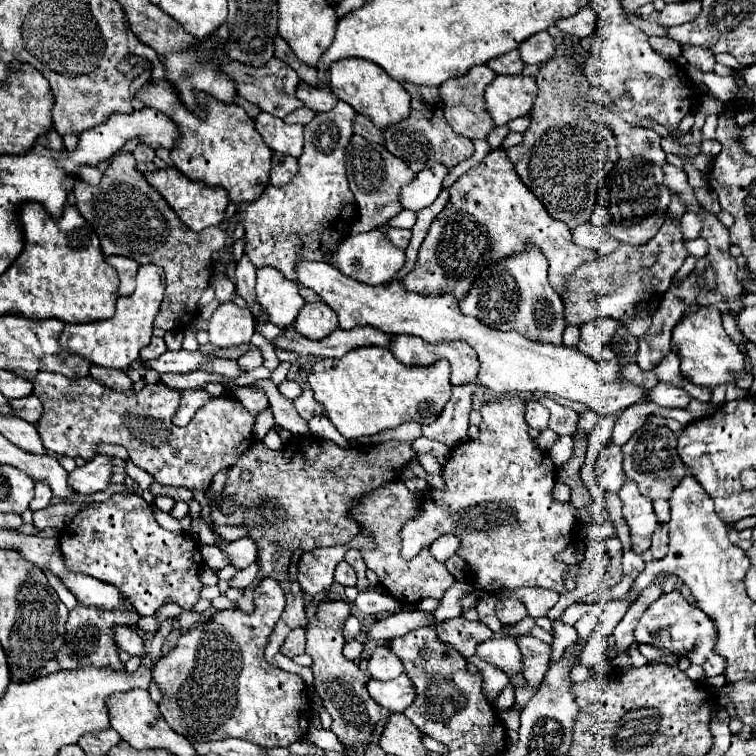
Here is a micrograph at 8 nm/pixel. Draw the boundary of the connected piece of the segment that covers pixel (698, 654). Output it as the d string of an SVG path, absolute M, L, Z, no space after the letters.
M672 591L656 599L642 615L634 629L634 637L638 643L646 643L658 649L666 649L668 653L674 653L676 657L688 657L690 663L700 665L706 673L706 677L722 675L726 669L724 657L716 655L714 651L714 641L716 641L716 625L714 621L702 613L700 609L692 607L682 593Z

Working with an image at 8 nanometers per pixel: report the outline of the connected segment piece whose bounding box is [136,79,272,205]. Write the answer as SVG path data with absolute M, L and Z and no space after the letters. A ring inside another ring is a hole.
M156 81L156 83L144 83L136 97L150 105L168 117L176 121L180 129L180 141L172 149L170 157L178 171L182 171L192 181L206 181L206 185L220 185L228 191L230 203L252 203L256 201L262 191L268 185L270 169L272 169L272 151L260 137L260 133L254 129L254 119L246 115L246 111L240 105L226 105L212 101L204 93L200 93L200 105L208 109L208 121L198 119L194 113L188 113L184 105L180 105L180 99L170 83Z

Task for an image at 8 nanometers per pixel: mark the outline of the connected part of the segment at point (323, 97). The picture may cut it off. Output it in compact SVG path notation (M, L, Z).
M300 83L298 85L296 97L300 101L304 101L314 111L330 111L338 103L338 97L332 95L332 91L328 87L318 89L318 87L310 87L306 83Z

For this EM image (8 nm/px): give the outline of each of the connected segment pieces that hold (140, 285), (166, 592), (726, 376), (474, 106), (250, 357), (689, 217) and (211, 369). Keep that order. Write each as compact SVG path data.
M140 265L136 275L136 291L128 297L118 299L114 317L92 321L92 323L78 323L78 325L68 323L60 335L62 349L70 353L78 353L94 365L126 371L128 365L138 359L140 349L146 347L152 337L152 327L154 327L152 323L160 311L164 287L166 287L164 271L158 265Z
M114 493L108 501L82 509L60 533L60 553L68 569L90 573L88 577L116 585L142 617L154 615L164 603L192 609L202 589L198 579L202 567L198 543L188 533L162 529L154 519L152 507L134 493Z
M700 307L698 311L686 313L676 329L672 331L672 345L676 355L680 357L682 373L700 387L718 387L722 383L734 381L734 375L744 371L746 355L738 349L738 345L728 337L722 327L722 313L714 307Z
M478 65L468 71L468 75L460 79L450 79L444 85L440 85L440 99L444 105L444 117L448 125L454 129L454 133L464 135L468 139L486 139L490 131L496 127L492 117L488 117L486 105L484 105L484 89L494 81L496 73L488 69L488 65Z
M248 351L248 353L242 355L238 361L240 361L240 365L242 365L244 371L256 369L256 367L262 365L262 353L260 353L260 351Z
M684 213L684 217L682 217L684 239L696 239L700 235L700 229L702 229L700 217L696 217L696 213Z
M216 359L216 361L208 363L208 365L204 365L204 371L210 373L210 375L224 375L224 377L232 377L232 379L242 375L238 363L230 361L230 359Z

